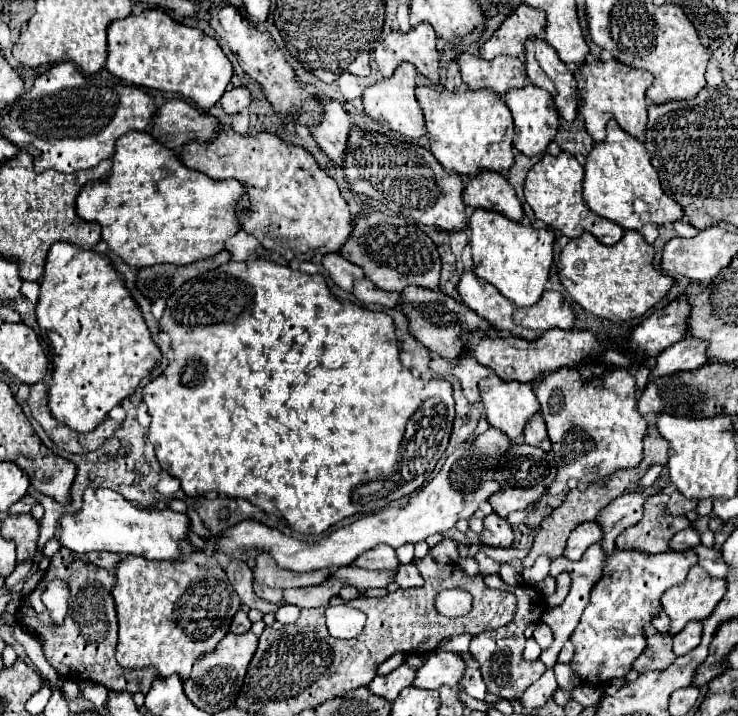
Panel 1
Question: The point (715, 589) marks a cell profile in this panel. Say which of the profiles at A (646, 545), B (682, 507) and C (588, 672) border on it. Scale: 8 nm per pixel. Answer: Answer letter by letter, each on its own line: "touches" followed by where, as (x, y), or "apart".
A: apart
B: apart
C: touches (674, 585)

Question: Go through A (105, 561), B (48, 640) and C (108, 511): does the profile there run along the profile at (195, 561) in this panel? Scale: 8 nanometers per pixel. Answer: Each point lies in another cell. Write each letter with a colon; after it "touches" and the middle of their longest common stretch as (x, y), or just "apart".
A: touches (117, 564)
B: touches (117, 636)
C: touches (159, 560)

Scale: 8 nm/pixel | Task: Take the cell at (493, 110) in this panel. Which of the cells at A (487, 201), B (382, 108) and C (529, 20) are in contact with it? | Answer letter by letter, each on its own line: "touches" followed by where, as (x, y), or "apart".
A: touches (484, 171)
B: touches (421, 111)
C: apart

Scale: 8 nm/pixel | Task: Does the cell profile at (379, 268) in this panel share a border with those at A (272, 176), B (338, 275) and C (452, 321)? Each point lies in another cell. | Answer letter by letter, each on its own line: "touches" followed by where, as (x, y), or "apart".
A: touches (348, 235)
B: touches (352, 263)
C: touches (419, 287)

